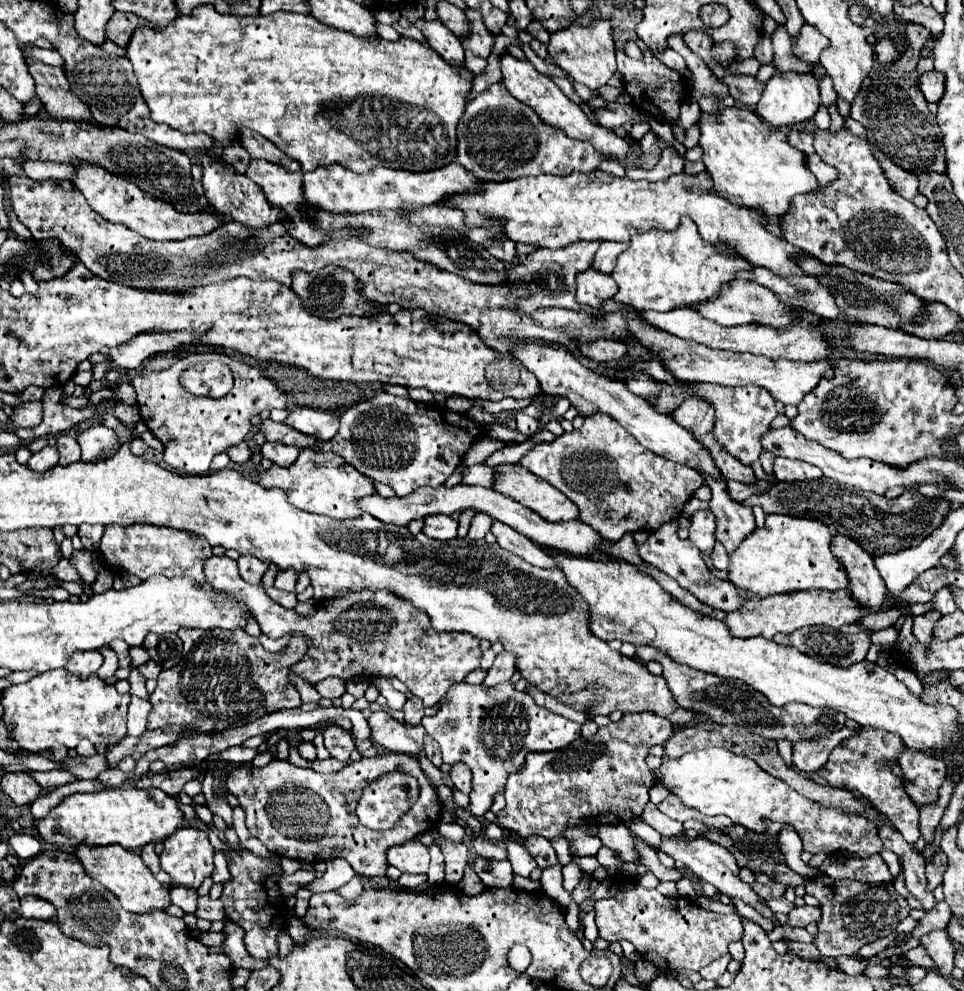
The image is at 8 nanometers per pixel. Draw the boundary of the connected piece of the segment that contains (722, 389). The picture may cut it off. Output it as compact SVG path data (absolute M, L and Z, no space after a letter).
M674 380L674 384L670 384L670 382L658 382L658 384L662 384L662 392L652 402L652 406L658 412L672 414L674 408L678 408L682 404L682 400L688 400L688 398L706 400L716 410L714 438L718 440L718 444L722 444L722 448L726 448L726 452L730 452L734 458L738 458L746 466L750 466L752 462L758 460L758 456L762 452L760 438L764 432L768 432L770 422L778 416L776 400L770 396L770 392L766 392L764 388L754 388L754 386L726 388L726 386L718 386L718 384L686 384L686 388L682 390L682 380Z

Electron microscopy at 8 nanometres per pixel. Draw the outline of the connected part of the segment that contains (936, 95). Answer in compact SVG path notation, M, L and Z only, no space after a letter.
M932 70L920 76L920 90L928 102L938 102L944 90L944 74Z

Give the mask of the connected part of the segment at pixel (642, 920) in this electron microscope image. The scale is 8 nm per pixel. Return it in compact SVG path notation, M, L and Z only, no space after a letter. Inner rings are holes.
M622 878L620 880L622 890L614 898L604 898L596 902L596 926L600 932L600 938L608 942L618 942L618 940L628 940L634 944L638 954L652 962L660 972L668 970L702 970L710 962L718 960L720 956L728 954L728 946L732 942L738 942L742 938L742 920L736 914L716 914L700 908L698 904L690 902L688 898L668 898L658 894L656 890L644 888L640 882L634 882L630 888L630 880Z

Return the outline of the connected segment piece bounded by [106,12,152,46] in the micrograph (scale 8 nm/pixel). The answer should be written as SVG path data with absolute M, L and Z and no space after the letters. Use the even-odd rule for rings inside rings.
M114 12L110 24L106 24L106 38L112 40L116 46L126 46L136 26L152 26L152 24L134 14Z

